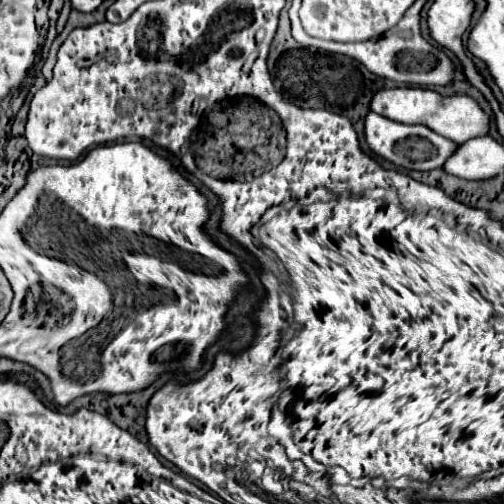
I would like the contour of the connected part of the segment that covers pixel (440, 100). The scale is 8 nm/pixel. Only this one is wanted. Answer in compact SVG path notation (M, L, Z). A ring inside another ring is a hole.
M387 88L379 90L371 98L371 110L393 120L399 124L423 124L429 130L441 134L447 140L453 140L457 144L475 138L475 136L487 136L487 114L481 110L481 106L469 98L469 96L441 96L435 90L429 88Z

